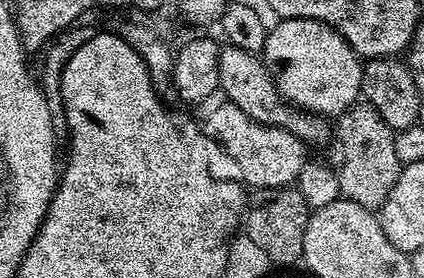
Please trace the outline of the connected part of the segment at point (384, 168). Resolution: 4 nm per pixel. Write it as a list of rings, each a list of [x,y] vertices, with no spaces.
[[[362,101],[343,111],[336,123],[335,135],[341,139],[343,149],[343,161],[337,171],[340,196],[378,212],[385,205],[403,168],[396,153],[395,131],[389,129],[377,109]]]

